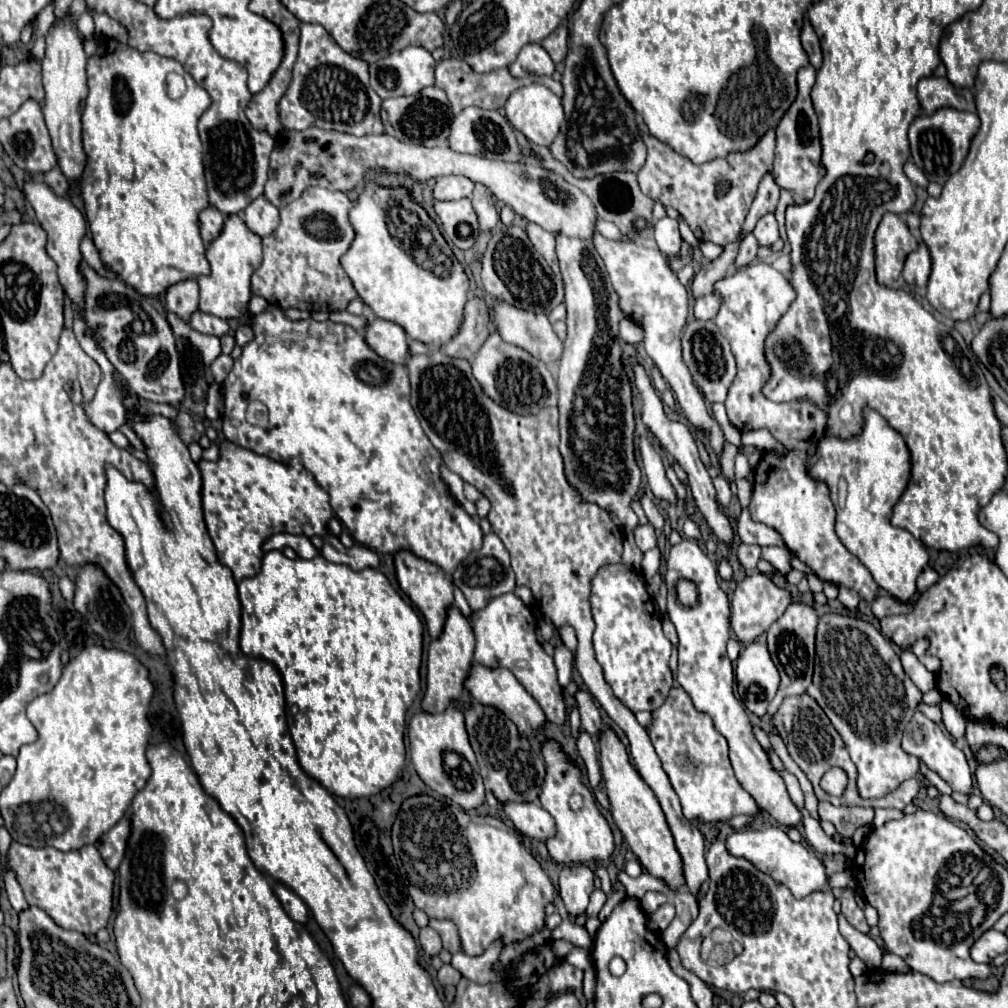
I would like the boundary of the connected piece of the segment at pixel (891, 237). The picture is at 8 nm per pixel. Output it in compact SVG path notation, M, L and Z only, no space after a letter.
M884 214L876 236L876 278L878 284L892 286L902 274L906 256L918 248L918 240L910 234L906 222L896 214Z

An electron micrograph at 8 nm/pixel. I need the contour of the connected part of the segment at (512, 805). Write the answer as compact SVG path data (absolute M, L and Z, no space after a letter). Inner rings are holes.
M508 802L502 804L514 828L534 840L548 840L554 834L552 816L538 802Z

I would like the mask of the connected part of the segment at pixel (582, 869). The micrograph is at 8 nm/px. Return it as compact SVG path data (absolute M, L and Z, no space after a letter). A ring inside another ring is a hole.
M564 866L558 876L558 892L566 910L578 916L586 910L588 898L594 890L594 874L588 866Z

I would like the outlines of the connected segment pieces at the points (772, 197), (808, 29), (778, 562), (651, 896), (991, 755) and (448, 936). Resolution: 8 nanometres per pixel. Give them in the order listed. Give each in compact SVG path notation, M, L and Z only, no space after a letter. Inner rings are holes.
M766 172L766 176L760 180L758 194L756 194L756 198L754 198L754 202L750 206L748 216L746 216L746 222L744 222L744 228L742 228L742 236L754 230L754 224L756 224L758 218L762 218L768 212L774 212L778 196L780 196L780 188L778 188L772 172Z
M804 20L804 26L802 26L802 46L810 58L810 64L818 70L820 64L822 64L822 52L820 52L820 42L818 42L818 36L816 32L812 30L812 24L808 20Z
M764 546L762 548L762 558L768 560L782 576L786 576L792 570L790 564L790 554L784 546Z
M648 892L648 894L644 894L644 898L640 902L646 912L654 912L654 910L658 910L658 906L666 904L668 898L662 892Z
M982 746L980 750L978 750L978 754L976 754L976 760L978 762L990 762L990 760L994 760L996 756L1006 756L1006 752L1002 750L1002 748L994 748L994 746Z
M432 918L430 920L430 926L442 936L442 944L444 944L444 948L448 950L448 952L458 952L460 948L462 948L462 944L460 944L460 934L458 934L458 928L456 928L456 924L452 924L450 920L436 920L436 918Z

